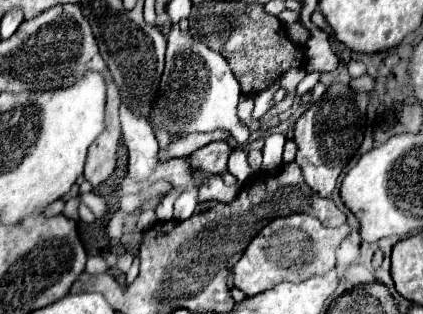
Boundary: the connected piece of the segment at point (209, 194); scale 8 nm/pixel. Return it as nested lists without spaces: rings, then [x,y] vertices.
[[[219,175],[211,177],[209,183],[205,183],[201,189],[199,189],[199,203],[205,203],[205,201],[219,201],[219,203],[229,203],[237,197],[239,193],[239,185],[233,185],[233,187],[227,187],[223,183],[223,179]]]

